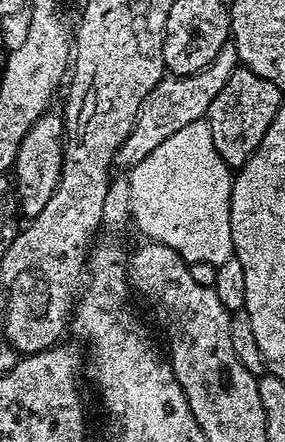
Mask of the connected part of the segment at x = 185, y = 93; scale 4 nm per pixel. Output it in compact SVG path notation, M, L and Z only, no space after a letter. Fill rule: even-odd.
M210 68L195 71L192 75L169 74L160 80L154 89L142 101L138 109L138 117L134 121L134 129L130 129L130 137L118 149L115 166L120 169L131 169L139 165L149 153L158 149L166 137L174 137L178 129L190 125L190 121L205 118L210 109Z

